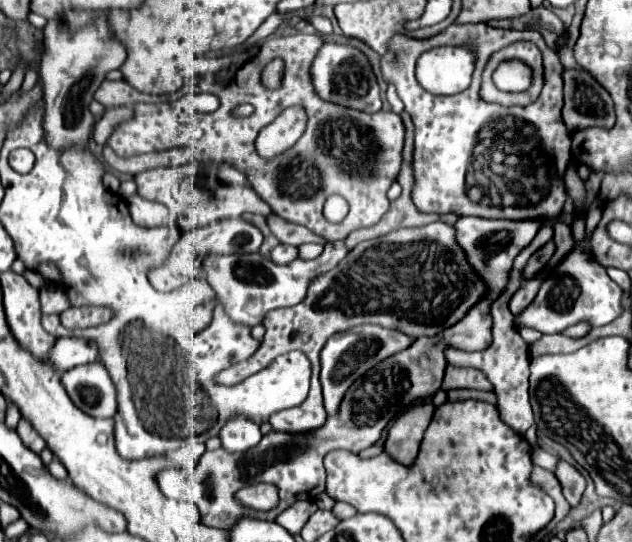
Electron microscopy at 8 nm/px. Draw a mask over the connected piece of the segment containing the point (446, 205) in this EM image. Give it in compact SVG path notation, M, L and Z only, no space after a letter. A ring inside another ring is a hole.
M451 24L443 34L437 38L465 38L465 46L473 50L485 50L485 54L477 56L477 66L473 72L473 82L467 90L453 94L453 96L433 96L425 92L419 82L415 80L415 60L417 56L427 50L429 40L413 40L407 36L395 36L391 40L389 52L381 60L381 70L385 82L393 82L397 86L397 94L405 104L405 110L413 118L415 124L415 188L413 188L413 202L421 212L435 212L435 214L457 214L457 216L477 216L477 218L491 218L491 220L537 220L537 218L555 218L559 216L565 204L565 184L563 174L571 160L571 136L561 120L563 108L563 80L547 80L543 86L541 96L525 106L525 108L503 108L499 104L487 104L479 98L479 84L481 84L481 70L495 50L503 48L507 42L515 40L531 40L543 54L543 62L547 62L547 74L561 74L563 64L555 50L551 50L543 36L537 30L503 30L493 28L489 24L467 24L457 26ZM493 152L499 152L503 158L493 158Z

